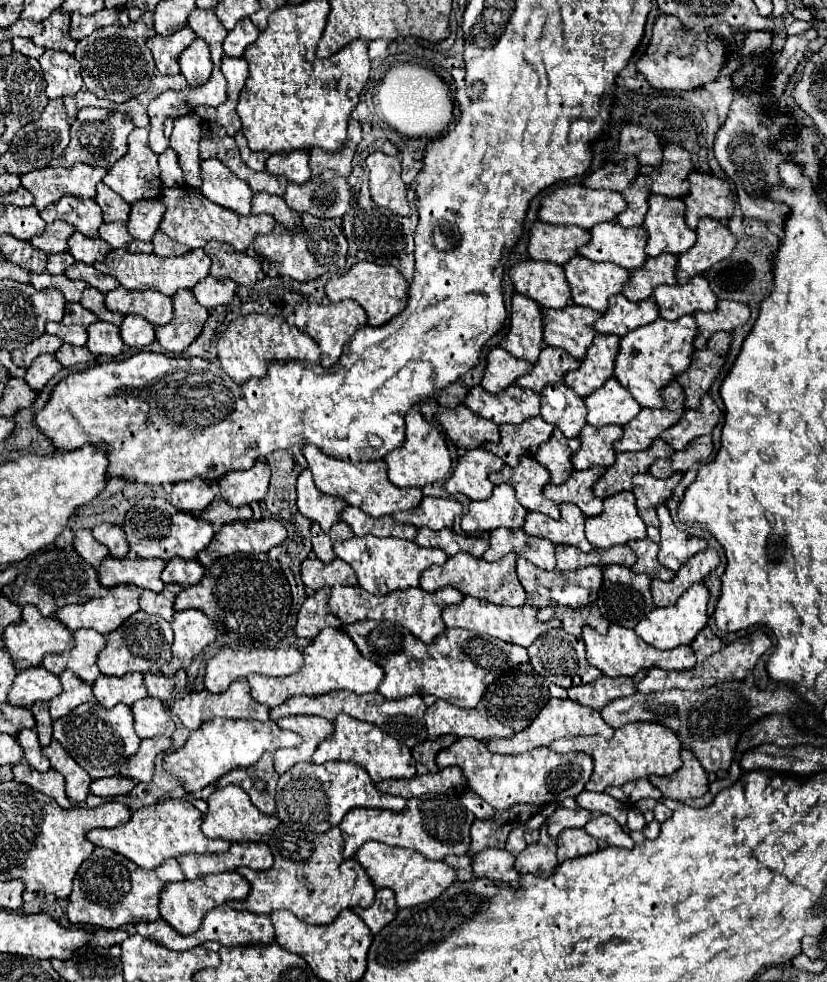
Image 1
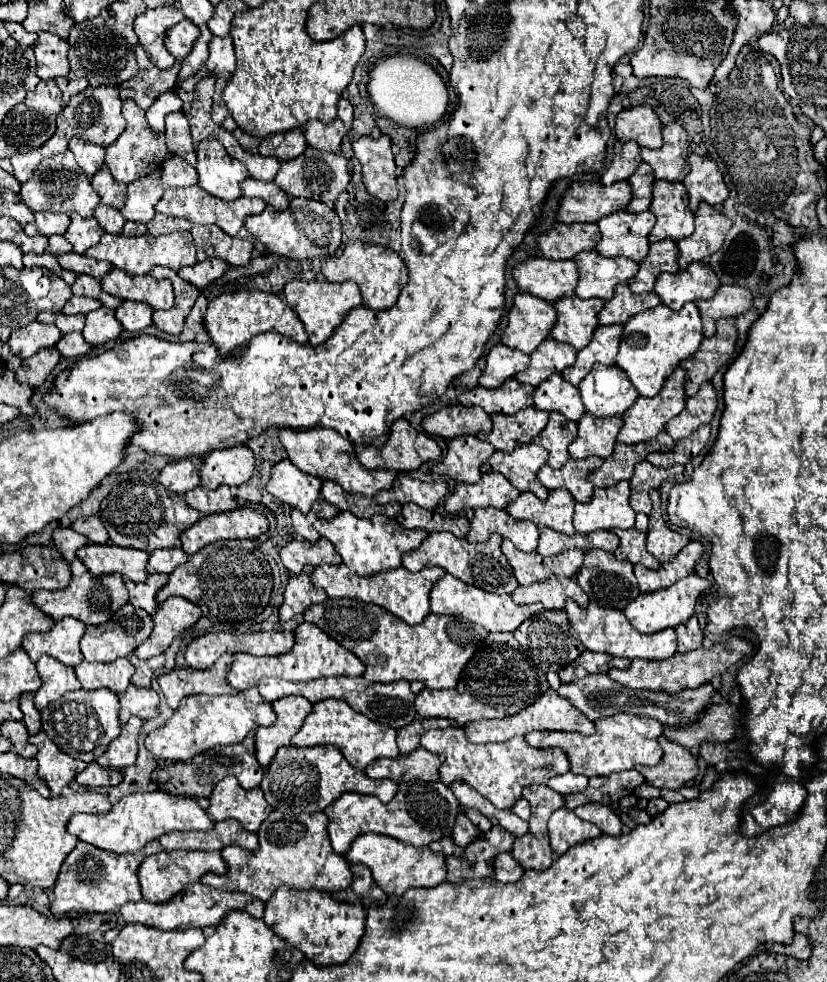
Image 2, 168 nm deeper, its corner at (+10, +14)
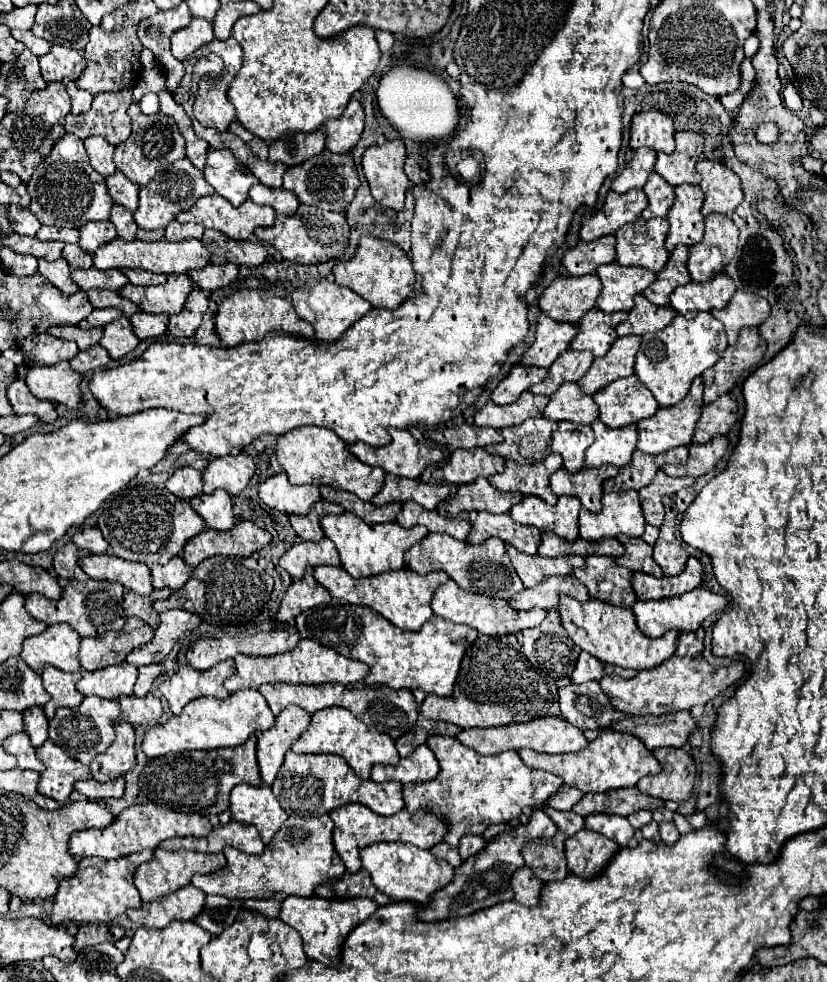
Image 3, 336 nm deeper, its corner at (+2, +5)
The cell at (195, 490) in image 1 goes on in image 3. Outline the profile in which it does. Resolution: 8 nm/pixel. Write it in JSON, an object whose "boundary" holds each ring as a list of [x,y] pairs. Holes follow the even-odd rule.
{"boundary":[[[181,467],[177,469],[169,479],[167,479],[167,489],[179,497],[179,499],[193,499],[195,495],[201,493],[203,489],[203,481],[201,481],[201,473],[195,471],[193,467]]]}

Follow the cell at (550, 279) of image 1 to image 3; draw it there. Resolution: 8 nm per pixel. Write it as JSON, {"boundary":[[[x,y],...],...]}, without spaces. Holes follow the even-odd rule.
{"boundary":[[[597,275],[583,277],[557,277],[539,297],[539,309],[555,321],[577,323],[579,317],[595,307],[601,293]]]}

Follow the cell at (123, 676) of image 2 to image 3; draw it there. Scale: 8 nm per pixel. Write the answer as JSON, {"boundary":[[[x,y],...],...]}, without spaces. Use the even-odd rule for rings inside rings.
{"boundary":[[[119,663],[91,673],[83,671],[83,677],[77,681],[77,689],[83,695],[117,699],[119,695],[133,695],[135,681],[137,681],[137,667],[129,663]]]}

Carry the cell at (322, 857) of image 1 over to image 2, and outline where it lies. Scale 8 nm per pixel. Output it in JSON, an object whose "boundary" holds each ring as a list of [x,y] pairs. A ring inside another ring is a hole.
{"boundary":[[[271,812],[269,818],[259,828],[259,848],[255,852],[243,850],[239,846],[229,846],[221,850],[223,860],[227,862],[227,874],[203,874],[201,882],[213,886],[217,890],[245,892],[263,902],[267,902],[273,892],[281,886],[293,886],[299,890],[345,890],[351,886],[351,870],[349,862],[335,854],[329,844],[327,834],[327,816],[323,812],[315,814],[287,814],[287,812]]]}

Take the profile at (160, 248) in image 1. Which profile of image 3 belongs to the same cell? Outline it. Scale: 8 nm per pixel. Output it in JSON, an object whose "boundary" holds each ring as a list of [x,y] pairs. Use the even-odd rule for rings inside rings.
{"boundary":[[[171,221],[165,229],[165,239],[167,241],[183,241],[183,239],[201,239],[203,235],[203,227],[197,223],[179,223],[179,221]]]}

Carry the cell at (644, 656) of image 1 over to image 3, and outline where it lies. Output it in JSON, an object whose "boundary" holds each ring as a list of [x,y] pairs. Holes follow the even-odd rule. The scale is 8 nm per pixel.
{"boundary":[[[561,597],[559,613],[563,627],[567,635],[573,639],[575,645],[579,645],[583,651],[591,653],[593,657],[601,659],[603,663],[619,665],[623,669],[653,669],[661,665],[665,659],[669,659],[677,649],[677,631],[667,631],[659,639],[645,637],[637,623],[631,609],[615,609],[613,605],[603,605],[601,601],[589,599],[587,603],[579,603],[573,597]]]}

